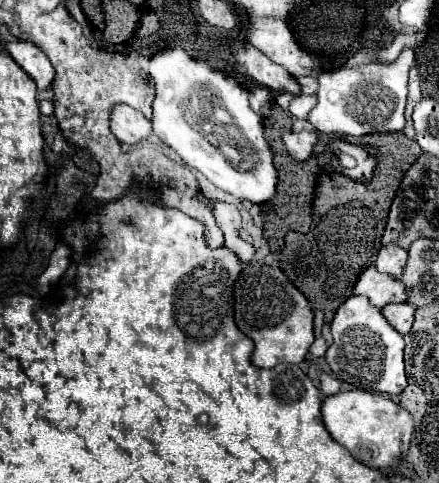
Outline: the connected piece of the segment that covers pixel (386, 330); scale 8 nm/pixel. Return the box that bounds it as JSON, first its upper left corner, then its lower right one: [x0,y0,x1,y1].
[326,295,408,395]

